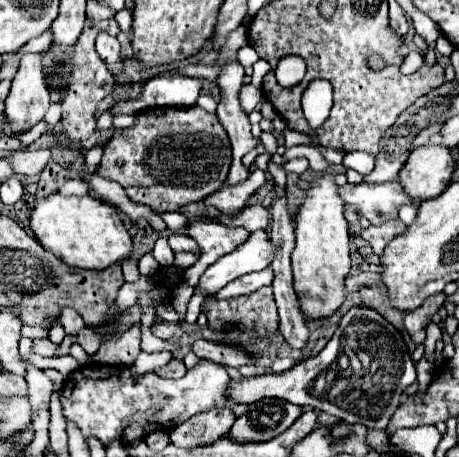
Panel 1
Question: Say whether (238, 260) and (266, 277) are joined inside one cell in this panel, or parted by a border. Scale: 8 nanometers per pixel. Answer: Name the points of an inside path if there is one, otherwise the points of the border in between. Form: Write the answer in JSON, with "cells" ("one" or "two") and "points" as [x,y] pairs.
{"cells":"two","points":[[214,294],[219,289],[224,288],[226,284],[232,282],[232,280],[250,272],[264,270],[264,268],[270,266]]}

